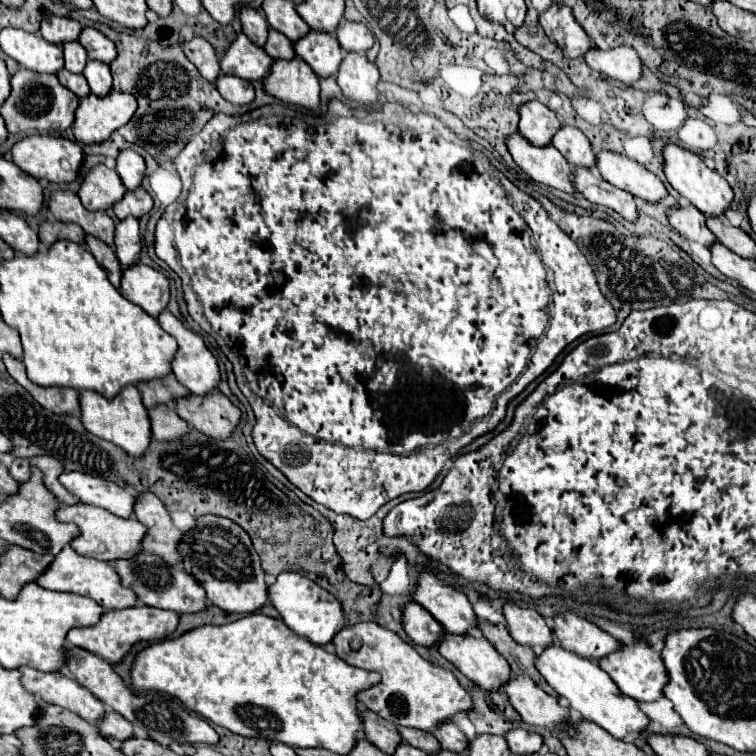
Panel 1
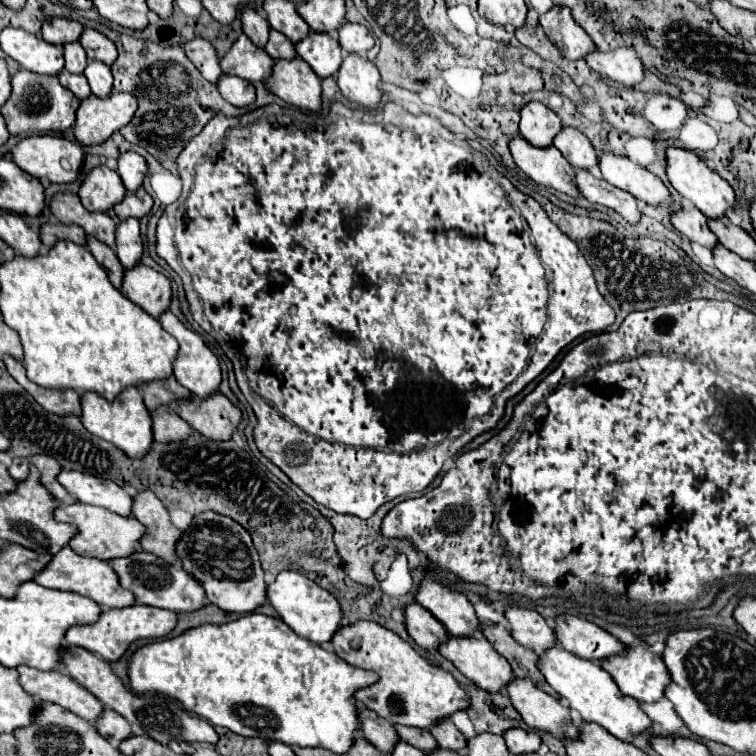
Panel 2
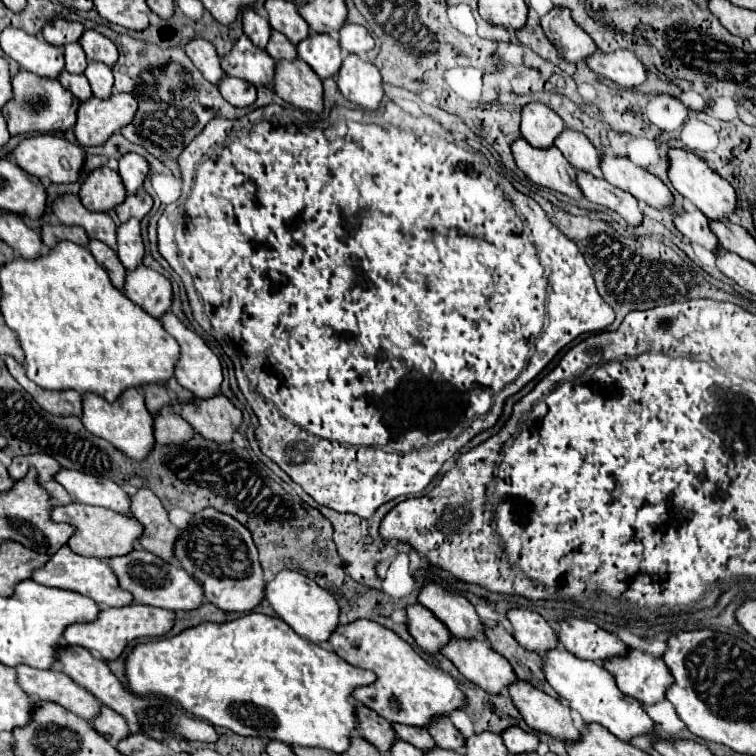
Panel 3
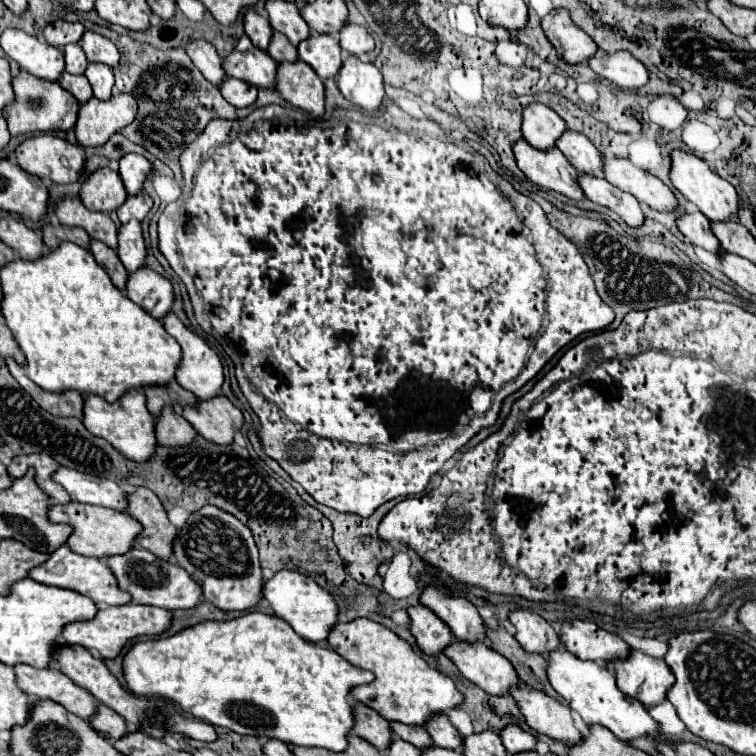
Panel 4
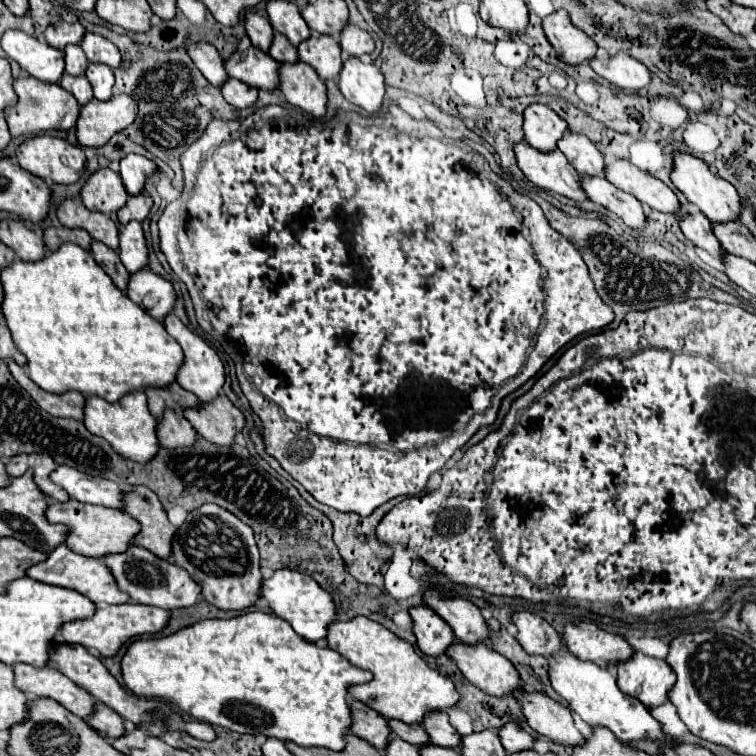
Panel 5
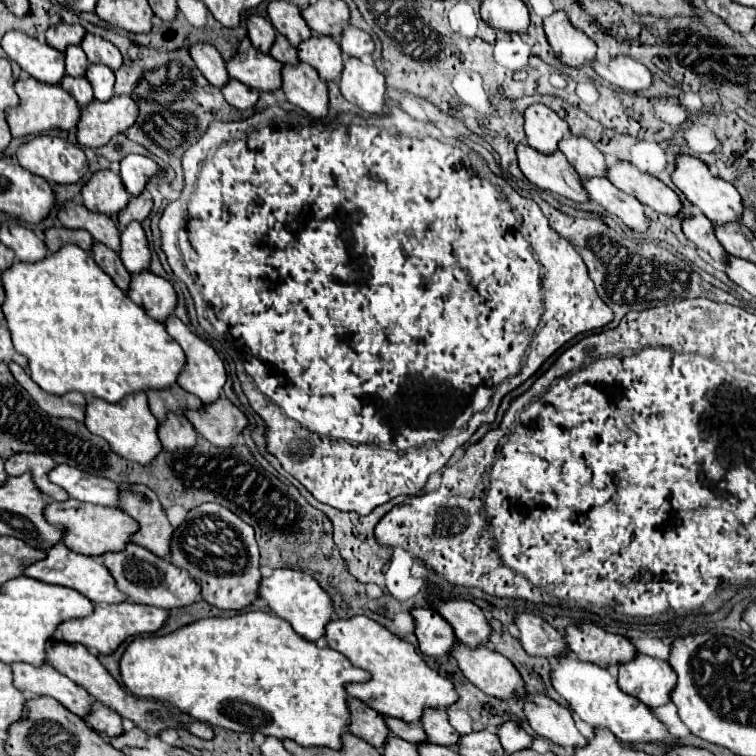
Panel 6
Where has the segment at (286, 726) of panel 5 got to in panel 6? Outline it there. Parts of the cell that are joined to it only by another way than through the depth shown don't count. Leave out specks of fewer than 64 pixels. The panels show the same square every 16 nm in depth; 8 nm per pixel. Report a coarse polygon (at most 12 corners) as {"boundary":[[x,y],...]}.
{"boundary":[[260,610],[138,636],[132,694],[340,748],[370,680]]}

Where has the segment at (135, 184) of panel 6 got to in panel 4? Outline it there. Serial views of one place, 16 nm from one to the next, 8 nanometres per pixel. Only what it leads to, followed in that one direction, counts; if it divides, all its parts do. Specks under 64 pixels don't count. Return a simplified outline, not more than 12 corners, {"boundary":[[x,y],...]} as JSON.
{"boundary":[[140,154],[120,160],[128,194],[138,194],[152,174],[152,162]]}

